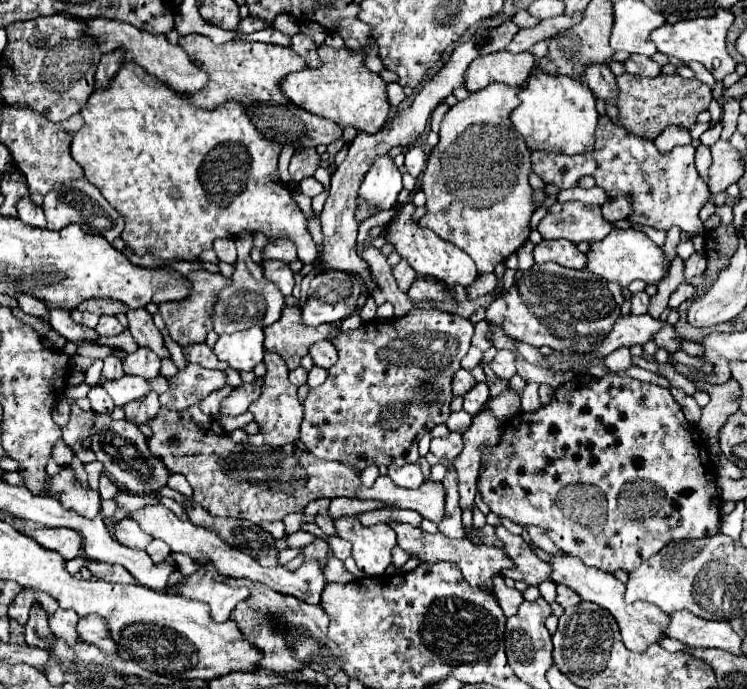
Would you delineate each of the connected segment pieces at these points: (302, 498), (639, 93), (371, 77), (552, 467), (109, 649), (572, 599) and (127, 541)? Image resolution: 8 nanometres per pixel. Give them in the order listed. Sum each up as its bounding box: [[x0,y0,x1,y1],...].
[[147,404,445,524],[617,74,711,140],[281,46,391,134],[479,376,719,572],[77,616,117,654],[555,586,581,608],[113,518,153,550]]

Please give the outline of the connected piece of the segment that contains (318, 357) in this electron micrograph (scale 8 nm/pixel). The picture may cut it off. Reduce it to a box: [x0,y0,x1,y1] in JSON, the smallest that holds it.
[309,340,337,370]

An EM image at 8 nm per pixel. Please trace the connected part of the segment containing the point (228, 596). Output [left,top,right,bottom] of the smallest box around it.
[177,564,249,622]

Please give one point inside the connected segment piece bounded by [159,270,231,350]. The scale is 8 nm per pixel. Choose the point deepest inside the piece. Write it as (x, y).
(188, 321)

